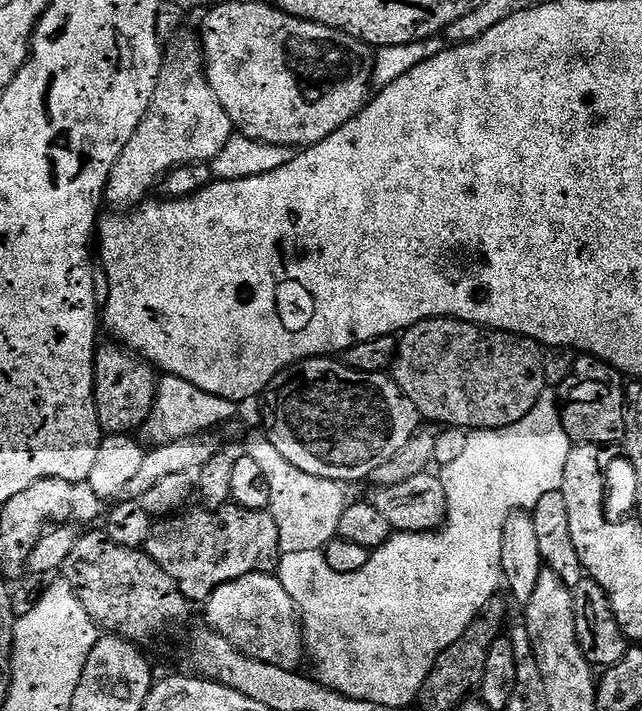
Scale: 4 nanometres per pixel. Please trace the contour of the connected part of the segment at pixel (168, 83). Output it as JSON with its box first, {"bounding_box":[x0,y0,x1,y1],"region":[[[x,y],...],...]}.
{"bounding_box":[106,31,234,205],"region":[[[195,31],[176,32],[169,40],[167,37],[162,51],[164,64],[148,112],[134,130],[134,138],[126,142],[126,150],[118,154],[114,170],[110,170],[106,193],[109,205],[139,205],[153,195],[152,187],[157,187],[169,172],[189,164],[208,164],[234,135],[234,126],[208,81],[199,35]]]}

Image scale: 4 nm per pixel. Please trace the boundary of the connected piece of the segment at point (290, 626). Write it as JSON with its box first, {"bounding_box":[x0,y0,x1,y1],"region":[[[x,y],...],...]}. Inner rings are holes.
{"bounding_box":[206,572,306,669],"region":[[[259,572],[234,578],[210,594],[206,601],[207,623],[245,655],[264,663],[289,669],[299,669],[306,660],[304,622],[294,598],[286,594],[279,575]]]}

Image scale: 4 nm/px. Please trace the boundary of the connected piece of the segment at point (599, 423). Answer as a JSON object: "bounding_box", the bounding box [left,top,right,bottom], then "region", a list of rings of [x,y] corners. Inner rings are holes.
{"bounding_box":[558,354,626,445],"region":[[[587,354],[579,357],[580,361],[572,368],[572,373],[558,388],[560,421],[571,438],[573,445],[604,444],[619,445],[624,439],[624,393],[626,380],[605,360]]]}

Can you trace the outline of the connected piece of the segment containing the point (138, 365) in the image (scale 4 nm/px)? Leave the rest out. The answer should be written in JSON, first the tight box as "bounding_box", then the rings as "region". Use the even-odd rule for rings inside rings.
{"bounding_box":[94,343,158,434],"region":[[[101,343],[96,349],[94,398],[101,429],[108,434],[128,434],[143,429],[156,401],[158,372],[148,361],[119,343]]]}

